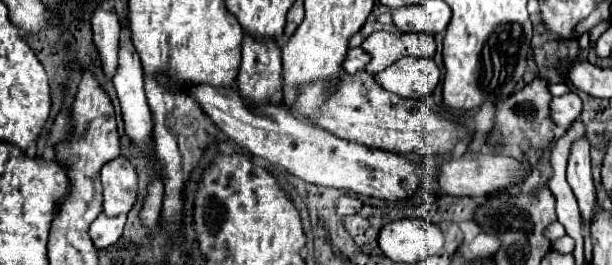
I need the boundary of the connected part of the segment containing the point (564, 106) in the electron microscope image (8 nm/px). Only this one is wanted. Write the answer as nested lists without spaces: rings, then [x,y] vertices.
[[[575,92],[553,98],[549,104],[549,116],[557,126],[567,128],[575,118],[581,116],[581,98]]]

